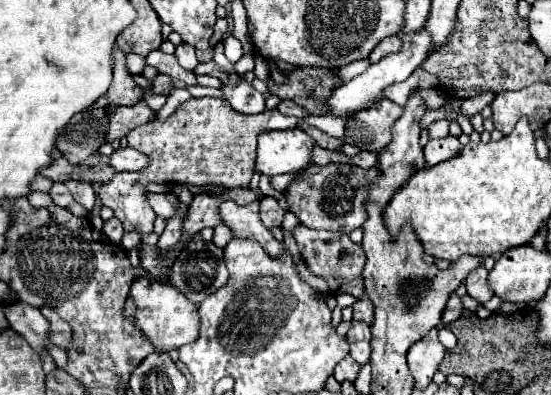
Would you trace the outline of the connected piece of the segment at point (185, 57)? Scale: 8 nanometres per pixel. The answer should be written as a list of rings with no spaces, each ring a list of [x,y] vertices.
[[[184,41],[176,47],[176,53],[174,53],[174,55],[178,57],[178,63],[180,63],[184,69],[194,71],[194,67],[198,65],[198,59],[196,59],[194,49],[192,49],[188,43],[184,43]]]

